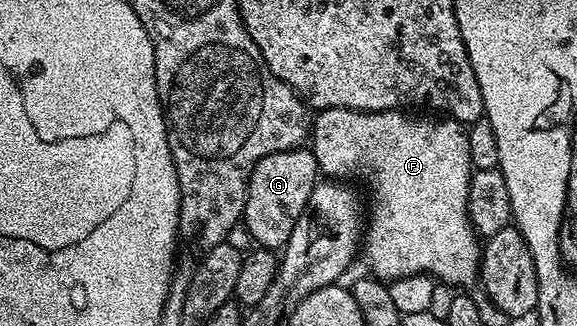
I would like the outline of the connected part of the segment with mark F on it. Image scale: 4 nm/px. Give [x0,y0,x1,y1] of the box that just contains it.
[310,108,482,286]

